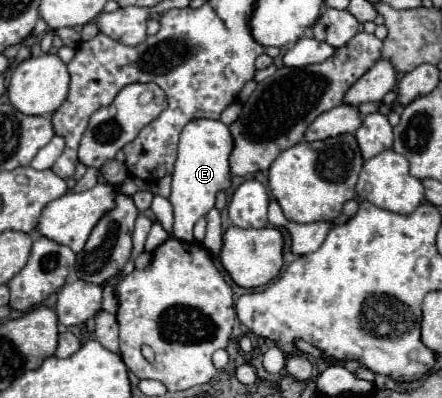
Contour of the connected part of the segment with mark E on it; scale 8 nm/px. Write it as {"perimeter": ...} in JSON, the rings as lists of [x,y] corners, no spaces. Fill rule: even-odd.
{"perimeter":[[[194,119],[190,121],[178,141],[178,159],[174,163],[172,171],[172,193],[168,201],[174,207],[174,237],[178,241],[194,241],[192,229],[194,223],[204,217],[212,207],[216,193],[220,189],[230,187],[230,165],[228,165],[228,155],[232,151],[232,135],[230,129],[222,121],[212,121],[212,119]]]}

